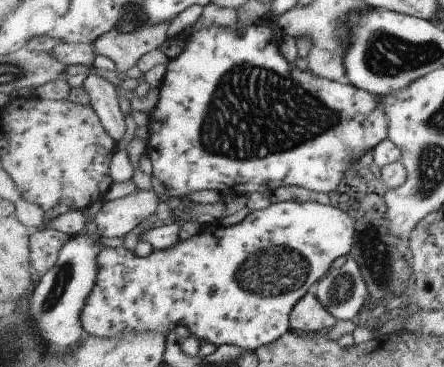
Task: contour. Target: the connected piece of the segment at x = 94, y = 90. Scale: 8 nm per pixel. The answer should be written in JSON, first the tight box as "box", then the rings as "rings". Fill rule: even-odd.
{"box":[85,73,127,145],"rings":[[[90,73],[85,81],[85,88],[92,98],[92,105],[101,117],[107,131],[121,145],[127,137],[127,121],[121,109],[117,87],[98,74]]]}

